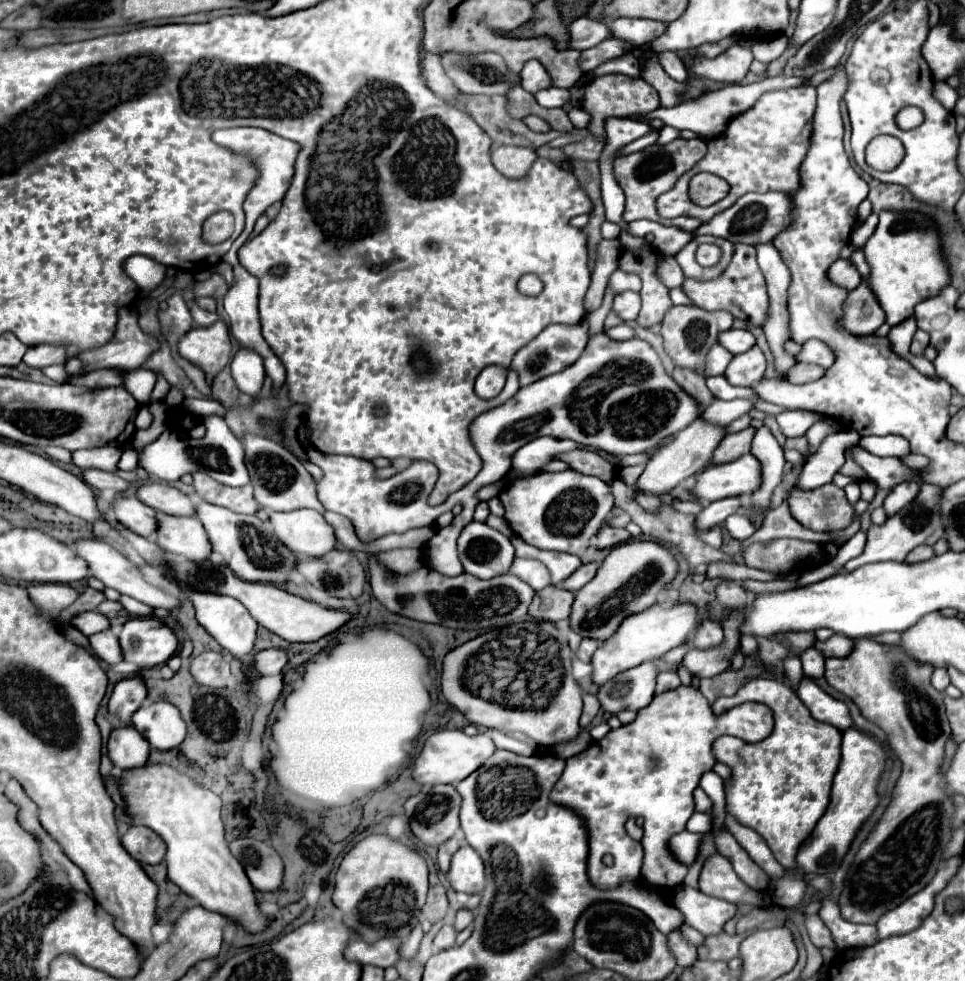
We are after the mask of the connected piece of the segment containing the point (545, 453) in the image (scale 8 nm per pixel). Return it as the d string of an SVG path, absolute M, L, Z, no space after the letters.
M536 438L522 446L512 456L512 468L508 472L508 480L528 478L544 470L544 466L552 460L556 460L560 454L572 452L572 450L586 450L584 446L572 442L572 440L560 440L560 438Z

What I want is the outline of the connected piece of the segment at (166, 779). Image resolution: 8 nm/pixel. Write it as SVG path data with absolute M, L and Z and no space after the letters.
M156 764L124 772L122 796L128 804L128 814L142 816L142 824L166 842L164 860L168 864L168 878L184 894L198 900L200 906L224 914L224 918L240 924L248 934L260 934L268 928L270 920L262 914L248 876L228 850L220 818L222 802L214 792L198 786L176 768Z

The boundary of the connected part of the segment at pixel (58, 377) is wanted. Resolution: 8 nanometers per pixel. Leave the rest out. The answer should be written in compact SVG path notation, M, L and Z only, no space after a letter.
M58 364L58 366L46 366L42 372L44 372L48 378L52 378L54 382L66 382L66 378L68 378L68 372L66 372L64 364Z

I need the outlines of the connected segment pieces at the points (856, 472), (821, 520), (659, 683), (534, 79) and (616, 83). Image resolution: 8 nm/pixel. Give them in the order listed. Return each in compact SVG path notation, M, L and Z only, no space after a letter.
M848 446L848 450L846 450L846 462L844 462L844 466L840 468L840 474L844 474L844 476L852 476L852 478L858 478L858 482L868 480L868 474L864 474L864 470L860 470L860 466L852 460L850 450L852 450L852 446Z
M836 484L820 486L810 492L792 488L788 504L792 516L814 532L842 530L854 518L854 508L848 504L844 490Z
M662 672L662 674L658 674L658 680L656 680L656 694L674 690L678 686L680 686L680 678L676 672Z
M528 60L520 72L520 84L524 90L536 94L538 90L550 86L550 76L538 60Z
M600 76L594 78L586 84L584 90L584 98L582 98L582 108L590 114L590 124L588 124L588 132L596 138L604 138L606 130L604 130L604 122L608 118L630 118L630 116L642 116L648 114L652 110L656 110L660 106L658 102L658 94L656 90L644 82L640 76L632 78L632 76Z

